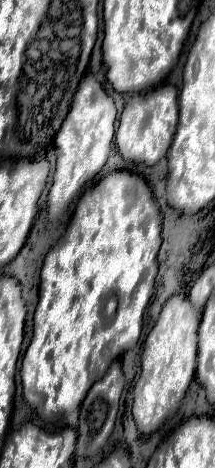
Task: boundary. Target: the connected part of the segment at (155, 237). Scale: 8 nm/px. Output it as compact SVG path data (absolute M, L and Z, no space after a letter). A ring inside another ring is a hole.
M126 170L113 171L80 197L64 235L52 245L40 271L40 301L34 311L34 335L24 353L20 371L24 401L32 409L40 409L46 395L54 393L58 385L64 385L64 413L78 409L84 395L92 383L104 375L106 367L138 343L144 311L152 297L154 277L158 273L156 255L162 243L160 229L162 215L152 195L152 187L137 174ZM110 297L116 297L118 305L114 315L106 319L104 307Z

